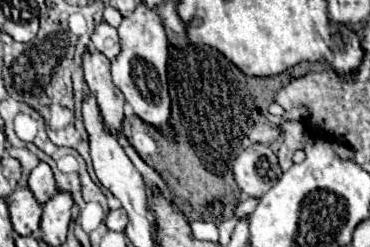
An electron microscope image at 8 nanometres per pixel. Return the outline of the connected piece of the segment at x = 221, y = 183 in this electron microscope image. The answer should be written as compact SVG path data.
M167 31L169 35L169 65L167 65L167 75L169 75L169 95L171 95L171 117L169 125L173 129L173 137L167 137L165 133L159 133L153 125L147 125L145 121L139 121L139 117L127 117L123 121L123 133L129 139L129 143L137 149L141 159L155 169L161 179L171 187L173 203L179 207L179 211L187 217L187 221L211 221L219 225L221 221L229 219L235 211L235 205L239 203L239 187L235 185L233 171L231 171L231 161L241 151L243 139L247 137L249 125L251 125L251 111L265 111L273 103L273 95L285 87L291 79L303 77L311 71L327 71L331 65L327 61L303 61L291 69L287 69L281 75L271 75L271 77L249 77L243 71L239 71L229 59L225 59L217 49L209 45L195 45L187 39L185 33L173 33Z

